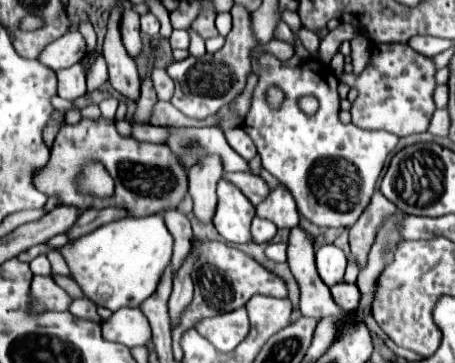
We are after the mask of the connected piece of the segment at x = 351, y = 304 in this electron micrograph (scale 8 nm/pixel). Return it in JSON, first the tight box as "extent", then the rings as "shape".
{"extent":[330,283,360,313],"shape":[[[336,283],[330,287],[330,291],[332,291],[332,297],[336,299],[336,303],[340,307],[344,307],[344,311],[348,311],[348,313],[354,313],[356,307],[360,305],[360,291],[352,283]]]}

